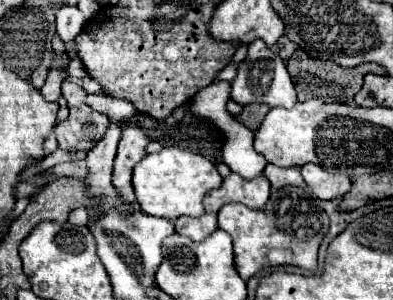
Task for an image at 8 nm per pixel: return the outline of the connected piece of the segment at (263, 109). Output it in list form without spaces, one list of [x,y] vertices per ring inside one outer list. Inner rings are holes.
[[[252,103],[243,107],[243,113],[241,113],[237,119],[241,119],[241,123],[245,123],[249,129],[253,129],[253,131],[255,131],[262,123],[257,122],[257,120],[263,120],[269,110],[270,107],[268,105]]]

